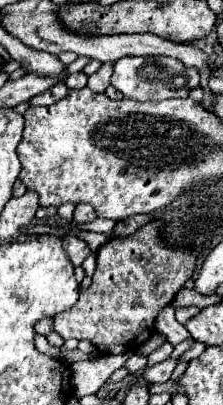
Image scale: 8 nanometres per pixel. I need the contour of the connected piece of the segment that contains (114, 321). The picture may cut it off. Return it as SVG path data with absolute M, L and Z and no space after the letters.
M148 222L126 238L112 238L110 242L106 242L98 250L92 284L88 288L80 288L80 298L70 310L54 316L52 330L60 334L62 340L68 340L68 338L88 340L96 346L100 354L122 354L144 344L154 332L154 320L158 312L174 300L178 290L192 276L194 260L196 260L196 254L192 250L172 248L164 244L158 234L160 234L160 224Z

